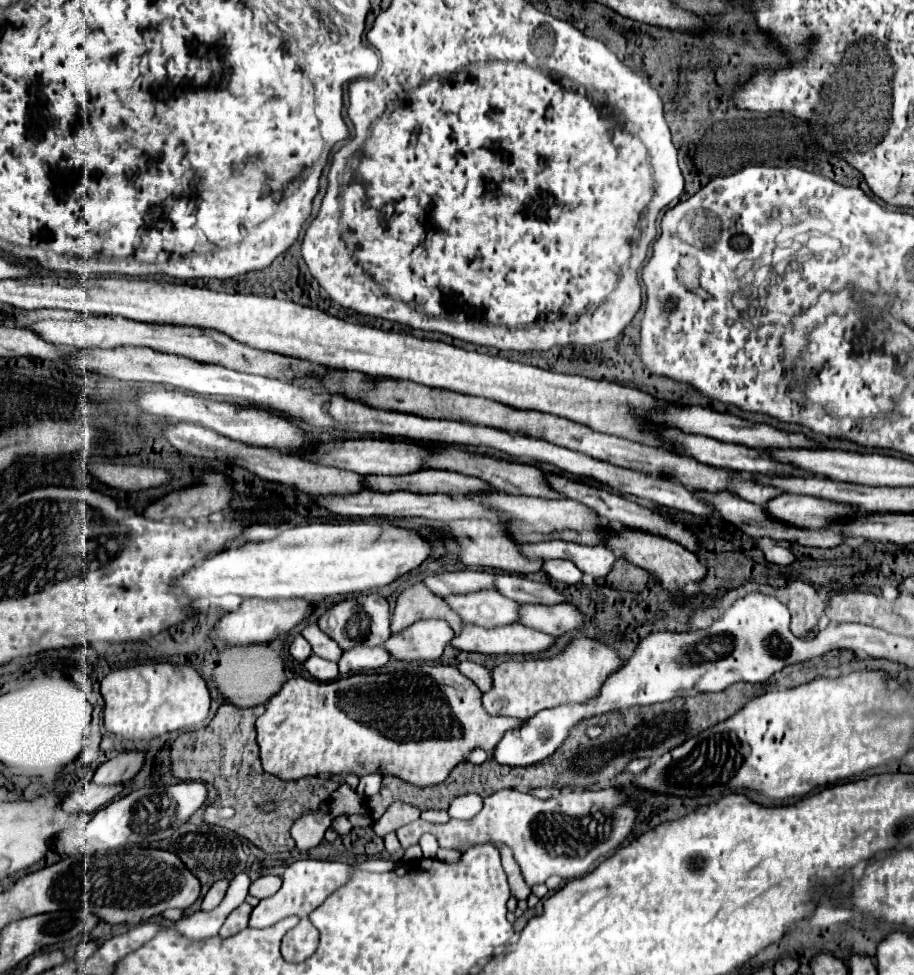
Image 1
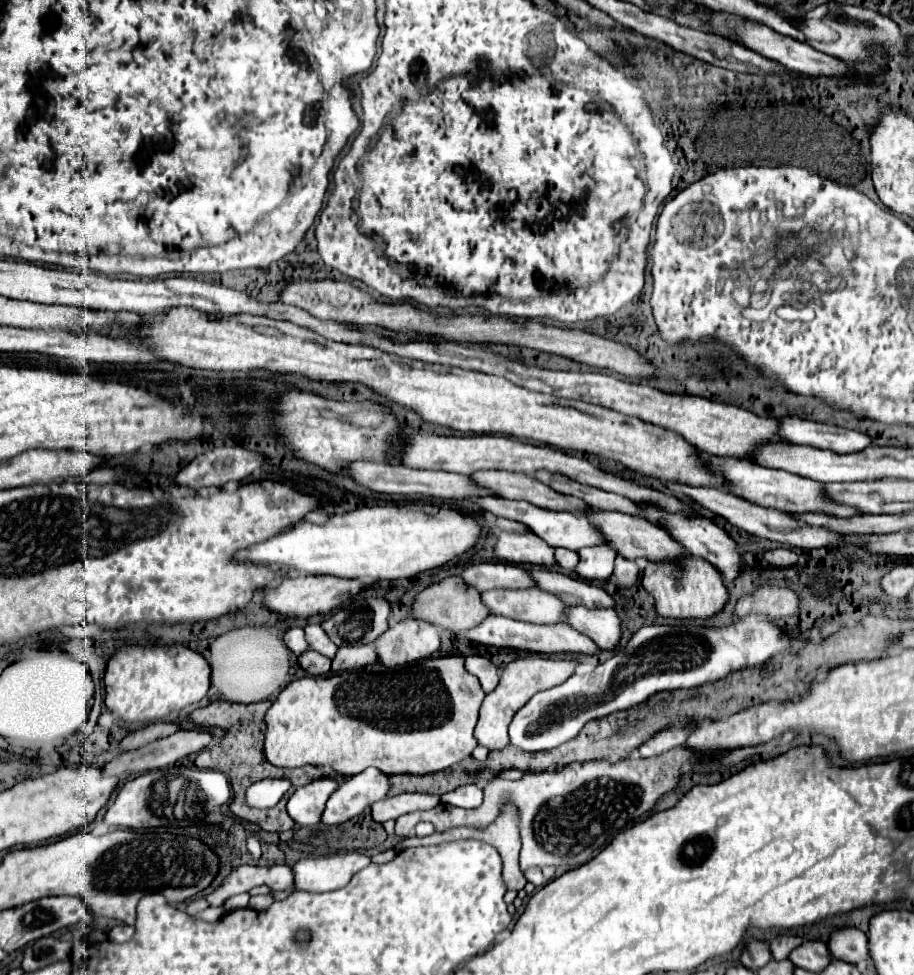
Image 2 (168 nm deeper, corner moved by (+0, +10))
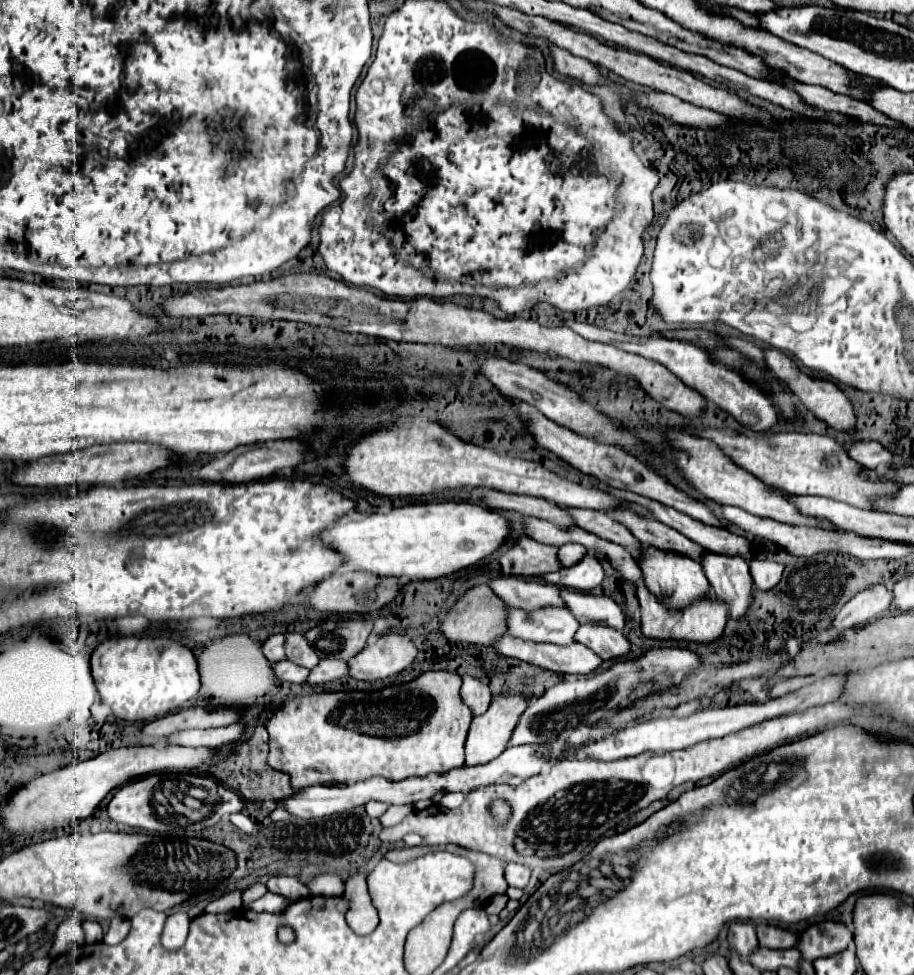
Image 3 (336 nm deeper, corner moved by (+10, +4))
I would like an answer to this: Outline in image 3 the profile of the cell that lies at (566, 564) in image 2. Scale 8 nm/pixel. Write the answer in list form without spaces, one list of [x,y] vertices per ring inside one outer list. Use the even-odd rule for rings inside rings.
[[[576,542],[560,546],[560,552],[558,552],[558,556],[560,556],[560,560],[566,568],[572,566],[572,564],[578,564],[586,554],[588,554],[588,550],[582,544],[576,544]]]

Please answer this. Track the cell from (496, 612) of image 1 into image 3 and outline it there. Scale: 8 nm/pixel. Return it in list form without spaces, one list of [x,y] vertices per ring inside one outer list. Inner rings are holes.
[[[508,608],[508,632],[516,638],[548,644],[570,644],[580,622],[566,608],[542,608],[538,612],[522,612]]]

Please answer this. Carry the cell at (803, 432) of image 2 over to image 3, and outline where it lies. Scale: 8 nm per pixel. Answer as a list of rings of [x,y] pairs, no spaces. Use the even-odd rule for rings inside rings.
[[[864,440],[864,442],[856,442],[852,446],[846,446],[850,458],[854,458],[856,462],[864,464],[866,468],[880,468],[880,466],[890,466],[894,456],[890,450],[886,450],[882,444],[872,442],[872,440]]]

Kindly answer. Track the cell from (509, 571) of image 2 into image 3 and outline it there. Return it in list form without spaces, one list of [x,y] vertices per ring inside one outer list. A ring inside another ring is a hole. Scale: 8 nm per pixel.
[[[500,576],[488,582],[496,596],[500,596],[508,606],[526,612],[540,610],[546,606],[566,606],[560,598],[560,590],[554,584],[540,584],[536,580]]]

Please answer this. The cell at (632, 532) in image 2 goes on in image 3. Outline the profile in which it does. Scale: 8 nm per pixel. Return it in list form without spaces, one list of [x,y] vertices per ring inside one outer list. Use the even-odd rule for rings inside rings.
[[[652,546],[642,550],[642,574],[644,574],[644,584],[646,588],[670,610],[684,610],[688,604],[694,604],[696,600],[702,600],[702,596],[712,594],[712,586],[704,574],[704,568],[700,562],[694,562],[686,556],[678,556],[674,552],[662,552]]]

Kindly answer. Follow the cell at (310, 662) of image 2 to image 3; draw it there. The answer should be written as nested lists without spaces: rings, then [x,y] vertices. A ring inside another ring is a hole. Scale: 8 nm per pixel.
[[[280,660],[280,662],[274,662],[272,664],[272,672],[278,680],[282,682],[294,682],[294,684],[302,684],[306,682],[306,676],[308,676],[308,670],[298,666],[298,664],[290,664],[288,660]]]

